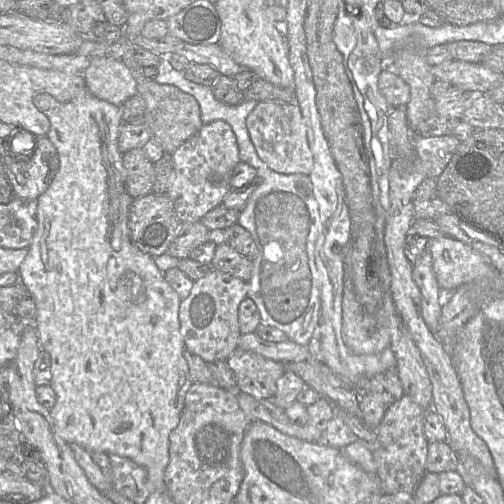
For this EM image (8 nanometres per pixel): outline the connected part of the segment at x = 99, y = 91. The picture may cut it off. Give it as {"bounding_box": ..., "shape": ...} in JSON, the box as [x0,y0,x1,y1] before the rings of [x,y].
{"bounding_box":[82,56,137,106],"shape":[[[112,56],[92,58],[82,75],[92,95],[116,106],[121,106],[137,94],[137,83],[132,71]]]}

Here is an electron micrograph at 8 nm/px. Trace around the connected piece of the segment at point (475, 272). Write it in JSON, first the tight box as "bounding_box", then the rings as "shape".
{"bounding_box":[429,235,499,295],"shape":[[[449,235],[431,239],[429,251],[433,271],[444,295],[464,284],[499,275],[482,254]]]}

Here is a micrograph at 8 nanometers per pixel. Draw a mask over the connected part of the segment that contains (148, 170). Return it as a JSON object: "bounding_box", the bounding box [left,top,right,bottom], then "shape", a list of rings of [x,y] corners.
{"bounding_box":[123,148,155,199],"shape":[[[134,148],[123,154],[123,166],[126,170],[126,190],[128,194],[136,199],[152,192],[155,182],[154,163],[152,163],[143,148]]]}

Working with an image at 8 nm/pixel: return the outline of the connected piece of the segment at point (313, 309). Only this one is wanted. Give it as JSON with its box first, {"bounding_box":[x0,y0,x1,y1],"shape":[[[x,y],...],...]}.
{"bounding_box":[156,57,322,347],"shape":[[[162,57],[157,70],[156,82],[173,85],[196,99],[204,125],[223,120],[231,126],[240,161],[256,170],[259,185],[237,221],[251,234],[257,247],[247,297],[257,306],[261,324],[275,327],[284,332],[288,340],[307,347],[319,324],[320,274],[315,262],[315,246],[322,232],[319,206],[309,175],[277,173],[259,158],[246,126],[246,119],[258,101],[243,100],[236,106],[223,104],[214,97],[212,87],[187,80],[182,71],[172,67],[167,57]]]}

